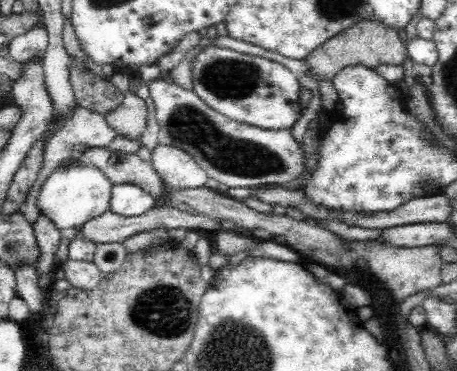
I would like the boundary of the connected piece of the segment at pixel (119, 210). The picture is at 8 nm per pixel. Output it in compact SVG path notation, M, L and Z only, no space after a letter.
M113 184L109 209L119 216L141 216L154 207L155 198L135 184Z

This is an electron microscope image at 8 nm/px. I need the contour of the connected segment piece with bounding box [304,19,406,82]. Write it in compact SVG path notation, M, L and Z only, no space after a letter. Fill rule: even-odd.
M372 19L357 22L354 26L334 35L334 38L330 38L304 58L307 66L306 75L316 82L320 80L333 82L340 71L347 66L362 65L373 69L381 64L400 65L406 56L406 49L402 42L394 27L384 26Z

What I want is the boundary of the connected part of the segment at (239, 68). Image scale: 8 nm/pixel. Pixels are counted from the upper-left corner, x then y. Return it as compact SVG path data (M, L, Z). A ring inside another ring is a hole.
M207 46L192 62L193 92L230 120L263 130L291 129L301 116L298 105L301 86L284 65L228 48Z

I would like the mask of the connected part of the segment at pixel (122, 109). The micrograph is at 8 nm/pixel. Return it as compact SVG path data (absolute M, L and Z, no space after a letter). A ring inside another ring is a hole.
M126 93L124 101L114 111L106 113L104 116L116 134L122 135L132 142L139 141L147 126L145 102L142 98L130 93Z

